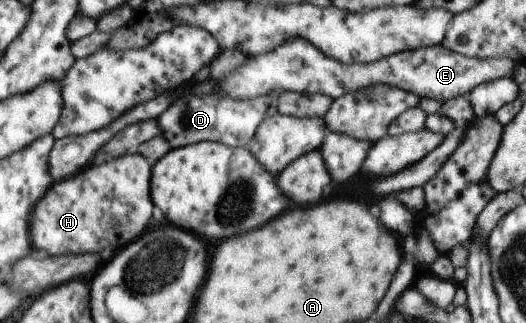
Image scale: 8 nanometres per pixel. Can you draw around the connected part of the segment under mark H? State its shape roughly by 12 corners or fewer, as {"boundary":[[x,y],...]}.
{"boundary":[[110,158],[54,184],[34,249],[100,254],[153,220],[151,165]]}

